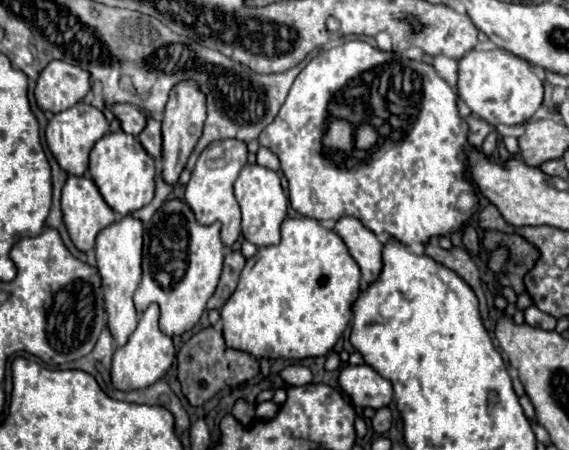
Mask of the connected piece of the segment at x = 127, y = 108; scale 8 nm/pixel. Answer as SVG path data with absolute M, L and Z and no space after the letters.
M112 103L108 109L114 113L114 117L120 121L122 131L128 135L138 135L144 129L144 111L138 109L136 105L128 103Z

